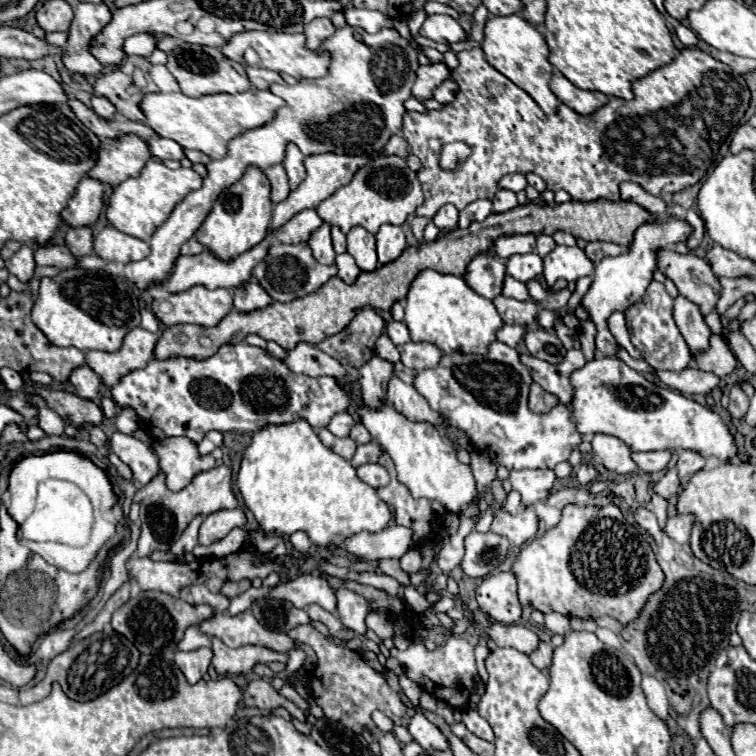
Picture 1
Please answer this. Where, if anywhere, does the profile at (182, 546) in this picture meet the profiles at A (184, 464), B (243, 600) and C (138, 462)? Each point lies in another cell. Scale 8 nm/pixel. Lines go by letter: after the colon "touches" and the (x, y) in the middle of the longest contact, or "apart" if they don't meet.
A: apart
B: apart
C: apart

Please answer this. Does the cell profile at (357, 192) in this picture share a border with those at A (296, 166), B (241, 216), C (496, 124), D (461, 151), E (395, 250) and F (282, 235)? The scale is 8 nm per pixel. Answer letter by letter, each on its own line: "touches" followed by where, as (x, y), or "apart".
A: apart
B: apart
C: touches (422, 191)
D: apart
E: touches (389, 224)
F: touches (318, 215)

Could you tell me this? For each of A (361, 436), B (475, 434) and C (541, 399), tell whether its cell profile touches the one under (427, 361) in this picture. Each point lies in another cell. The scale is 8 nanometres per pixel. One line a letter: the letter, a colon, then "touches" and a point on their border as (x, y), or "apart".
A: apart
B: touches (431, 367)
C: apart

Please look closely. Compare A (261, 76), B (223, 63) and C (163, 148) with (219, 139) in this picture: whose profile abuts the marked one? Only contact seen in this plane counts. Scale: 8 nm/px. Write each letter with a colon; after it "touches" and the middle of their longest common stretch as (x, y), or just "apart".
A: touches (259, 88)
B: touches (196, 96)
C: touches (171, 140)

